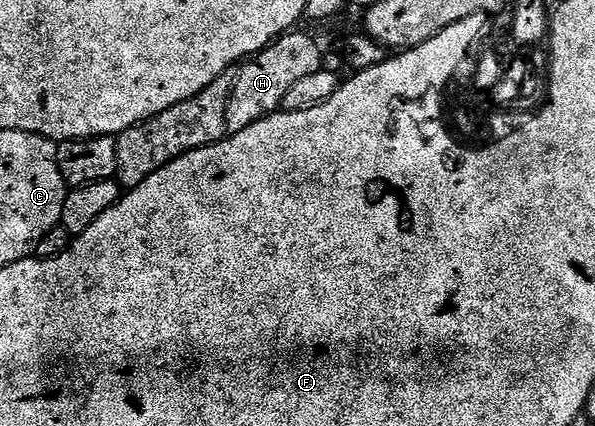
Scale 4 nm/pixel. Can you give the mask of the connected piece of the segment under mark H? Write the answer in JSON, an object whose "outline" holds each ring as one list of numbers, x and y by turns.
{"outline":[[287,32,281,38,265,46,264,49,247,58,237,67,234,76,234,87,228,100,228,116,226,117,227,135,244,132,261,118,267,118,281,107,284,96,304,76,312,76,312,72,322,69,324,55,318,42,310,34]]}

